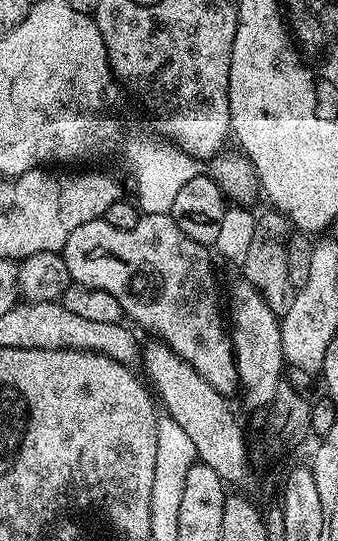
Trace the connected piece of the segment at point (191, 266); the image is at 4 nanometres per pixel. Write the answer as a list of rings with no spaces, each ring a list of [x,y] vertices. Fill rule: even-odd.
[[[143,213],[136,225],[129,231],[117,231],[117,227],[109,227],[109,223],[102,219],[86,221],[81,223],[81,227],[77,227],[77,231],[73,231],[73,235],[69,235],[62,255],[65,259],[65,267],[69,267],[69,275],[74,284],[109,291],[109,295],[113,295],[113,299],[117,299],[117,303],[121,303],[124,314],[128,318],[132,317],[141,328],[148,329],[151,335],[168,345],[177,355],[181,355],[181,359],[185,359],[189,363],[189,367],[193,367],[193,371],[197,371],[197,375],[201,375],[201,379],[205,379],[205,383],[209,383],[209,387],[217,390],[222,397],[231,399],[234,398],[234,393],[240,392],[239,372],[235,370],[235,346],[231,343],[231,334],[225,324],[224,314],[223,317],[219,314],[219,281],[215,278],[215,265],[211,262],[212,250],[206,245],[189,239],[189,235],[185,235],[185,231],[181,231],[181,227],[177,227],[177,223],[171,218],[170,213]]]

